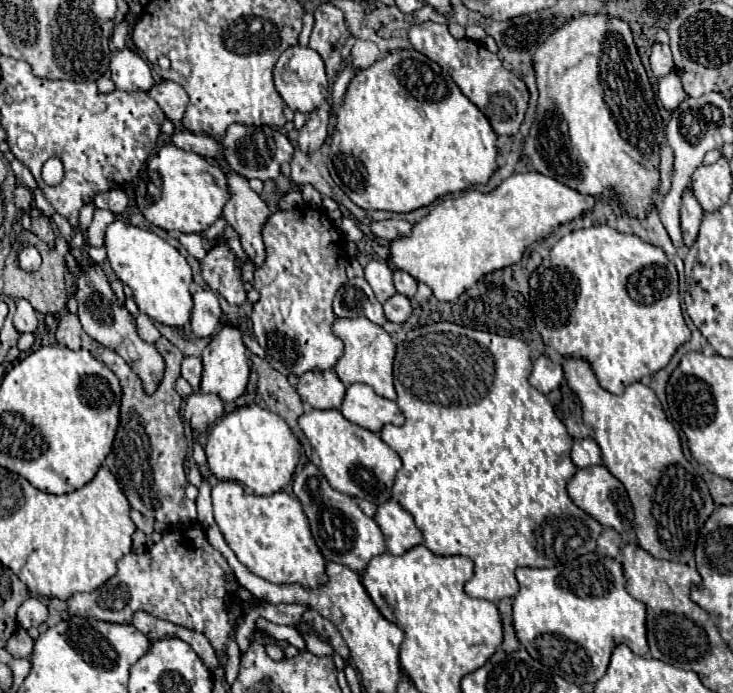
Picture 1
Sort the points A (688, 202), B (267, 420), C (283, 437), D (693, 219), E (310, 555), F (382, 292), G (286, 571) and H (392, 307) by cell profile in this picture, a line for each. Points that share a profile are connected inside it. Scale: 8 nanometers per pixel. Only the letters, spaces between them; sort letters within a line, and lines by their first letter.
A D
B C
E G
F
H

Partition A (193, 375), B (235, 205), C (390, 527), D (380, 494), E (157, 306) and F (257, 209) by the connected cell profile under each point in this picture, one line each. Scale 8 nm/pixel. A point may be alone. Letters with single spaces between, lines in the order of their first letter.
A
B F
C
D
E

